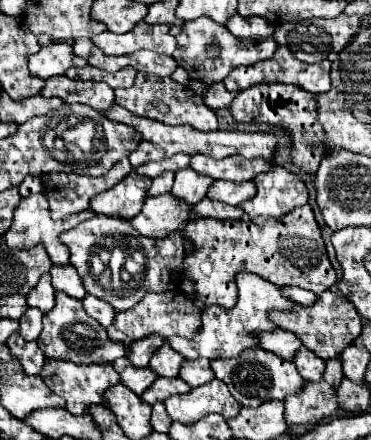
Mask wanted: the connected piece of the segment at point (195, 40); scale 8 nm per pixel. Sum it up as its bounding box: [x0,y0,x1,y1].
[170,17,276,83]

